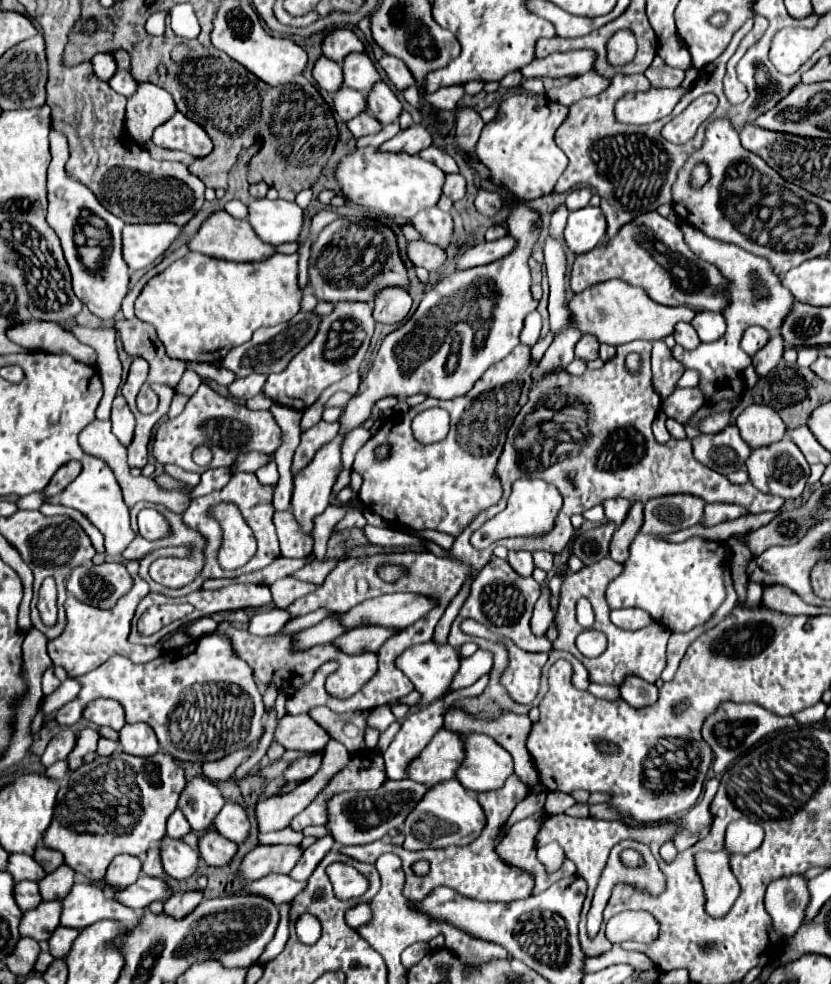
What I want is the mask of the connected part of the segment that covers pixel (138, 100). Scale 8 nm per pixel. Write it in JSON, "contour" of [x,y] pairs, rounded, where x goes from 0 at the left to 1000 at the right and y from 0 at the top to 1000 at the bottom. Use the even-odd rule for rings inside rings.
{"contour":[[[167,84],[167,92],[153,103],[150,129],[165,145],[174,145],[187,129],[196,127],[211,113],[208,99],[199,90],[184,84]]]}

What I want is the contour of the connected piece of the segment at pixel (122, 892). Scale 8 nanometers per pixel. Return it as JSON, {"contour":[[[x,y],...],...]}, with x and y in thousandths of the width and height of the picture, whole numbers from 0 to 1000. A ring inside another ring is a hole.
{"contour":[[[167,891],[158,901],[150,901],[150,903],[136,903],[136,901],[129,901],[129,897],[114,897],[114,899],[134,908],[136,914],[143,914],[143,918],[158,924],[174,924],[179,922],[179,918],[189,914],[199,916],[203,912],[203,901],[199,899],[199,895],[187,891]]]}

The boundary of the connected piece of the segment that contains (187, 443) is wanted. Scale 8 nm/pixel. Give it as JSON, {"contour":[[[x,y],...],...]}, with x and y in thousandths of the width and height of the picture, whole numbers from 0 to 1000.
{"contour":[[[242,389],[235,401],[225,408],[220,420],[211,426],[201,426],[191,432],[184,448],[184,464],[194,473],[213,473],[223,479],[249,479],[249,475],[239,475],[232,471],[230,460],[235,454],[249,452],[256,460],[256,468],[252,475],[276,475],[285,462],[297,458],[314,458],[326,462],[338,452],[338,436],[331,430],[326,418],[304,418],[292,410],[271,405],[259,399],[249,389]]]}

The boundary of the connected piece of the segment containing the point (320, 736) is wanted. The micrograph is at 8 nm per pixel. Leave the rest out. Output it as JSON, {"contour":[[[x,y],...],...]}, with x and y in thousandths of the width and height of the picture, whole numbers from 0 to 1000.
{"contour":[[[343,727],[329,749],[343,761],[350,763],[389,763],[396,753],[394,743],[369,727]]]}

